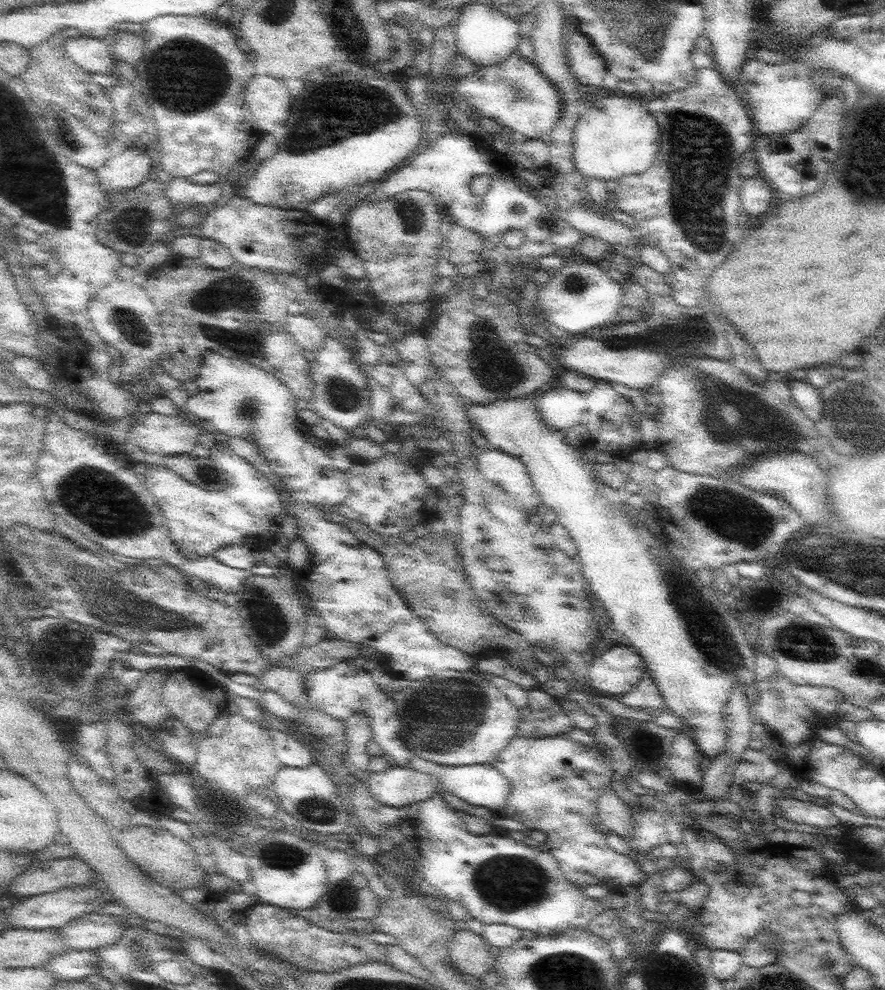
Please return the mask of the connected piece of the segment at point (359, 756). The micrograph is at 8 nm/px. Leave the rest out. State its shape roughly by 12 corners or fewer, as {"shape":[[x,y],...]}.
{"shape":[[368,715],[345,720],[346,763],[370,771],[366,744],[373,740]]}

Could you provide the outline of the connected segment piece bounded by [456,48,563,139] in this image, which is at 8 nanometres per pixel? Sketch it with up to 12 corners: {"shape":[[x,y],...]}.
{"shape":[[517,48],[457,81],[478,117],[550,136],[563,98]]}

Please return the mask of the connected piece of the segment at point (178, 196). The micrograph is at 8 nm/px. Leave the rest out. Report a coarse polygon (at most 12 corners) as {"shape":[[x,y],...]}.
{"shape":[[188,179],[168,182],[166,196],[179,210],[195,205],[212,208],[222,188],[193,184]]}

